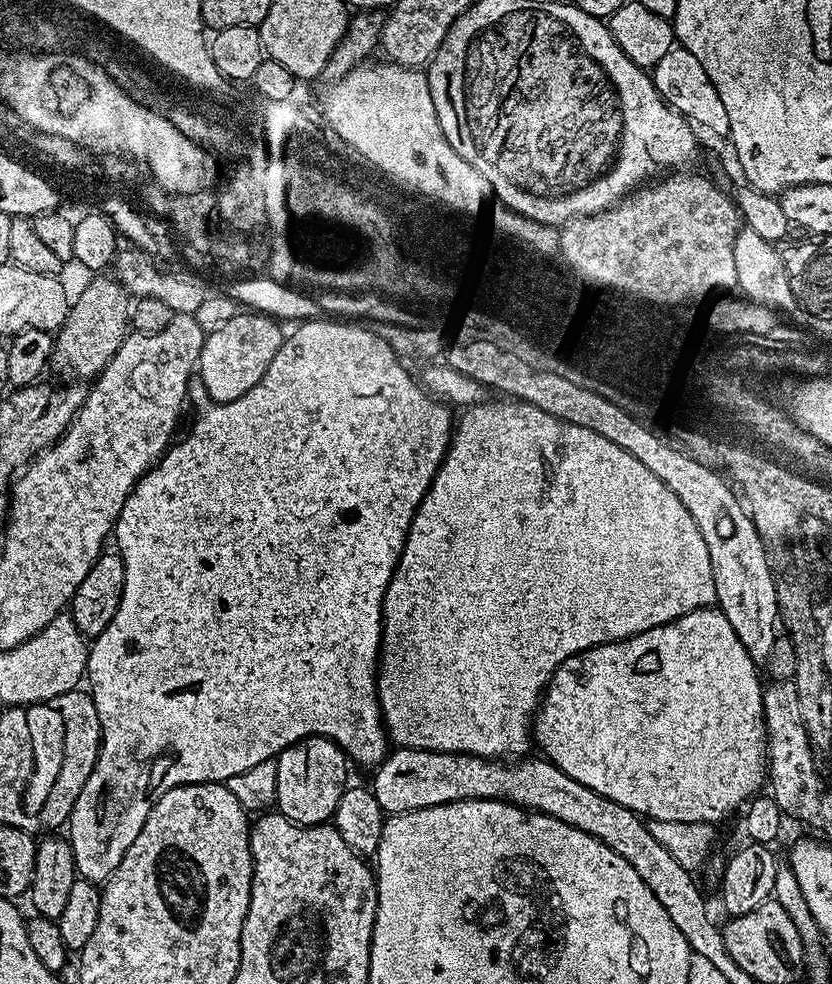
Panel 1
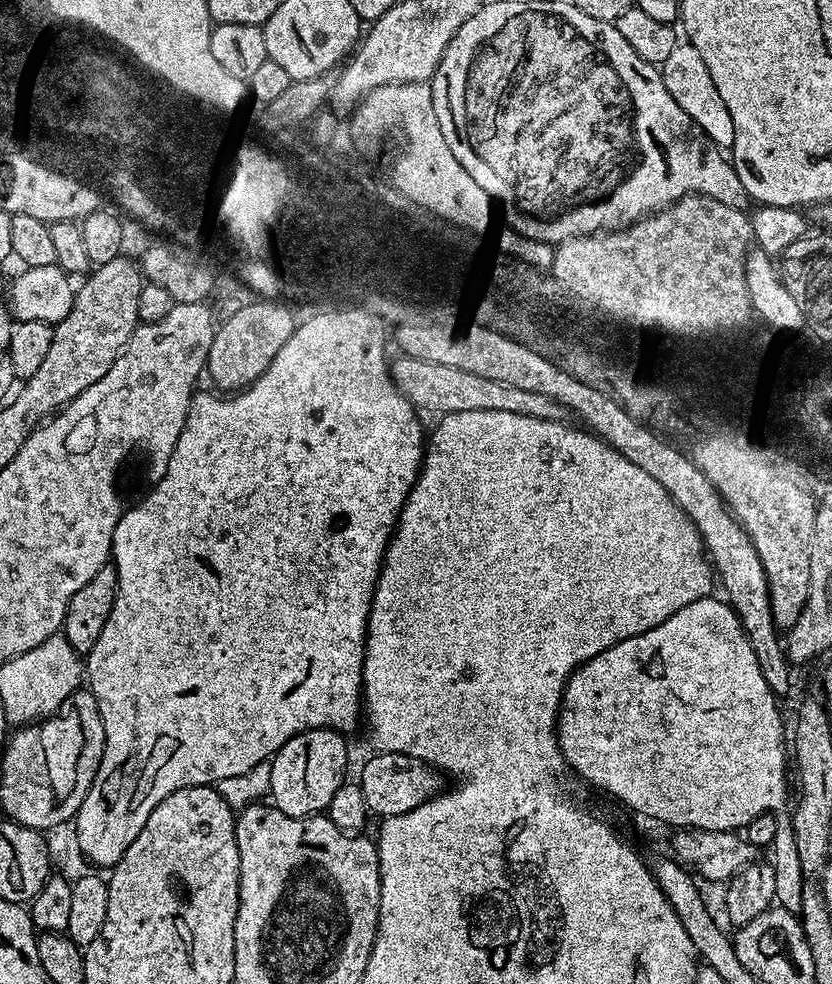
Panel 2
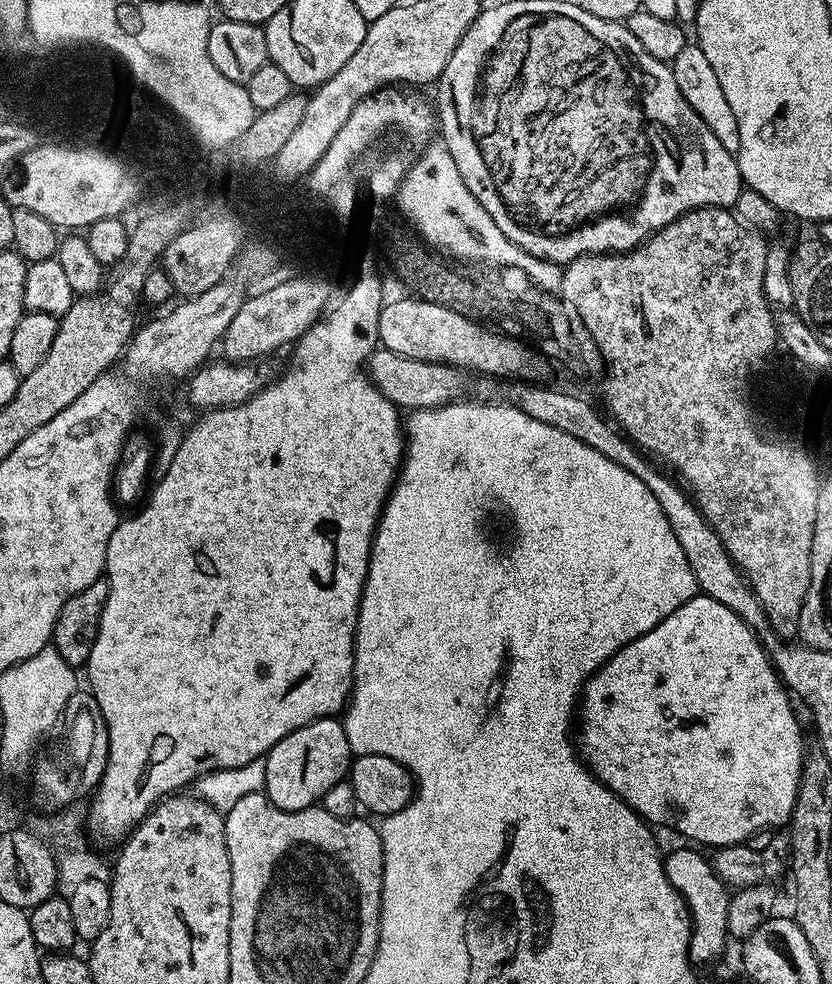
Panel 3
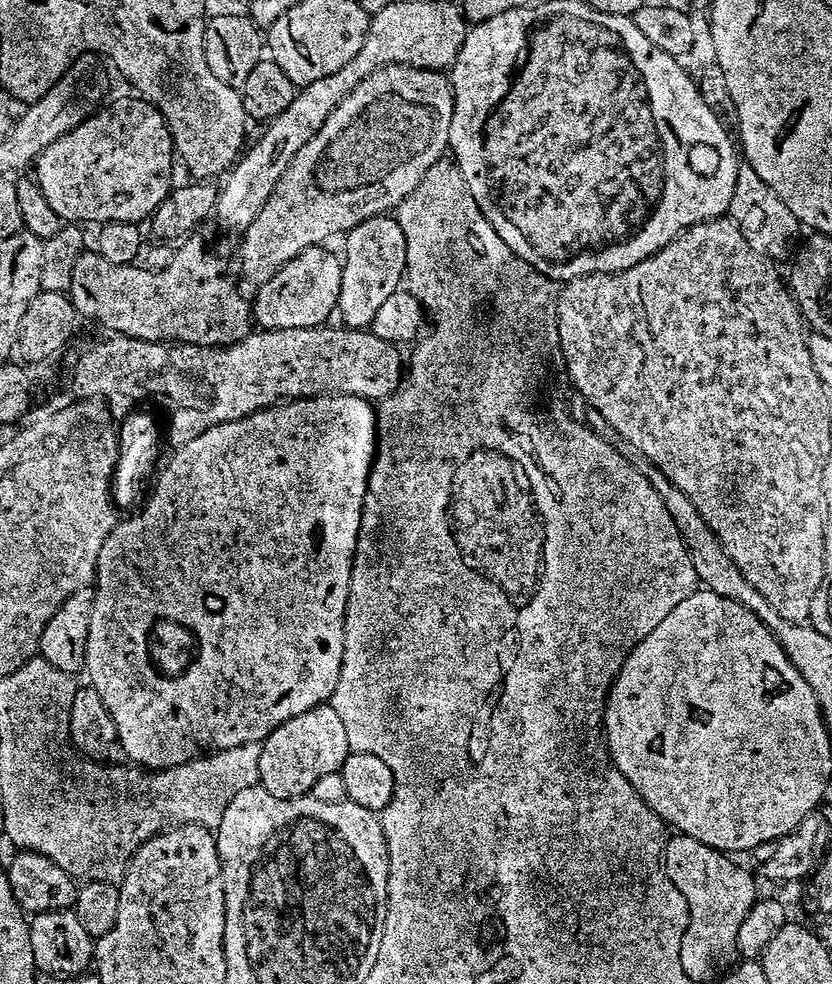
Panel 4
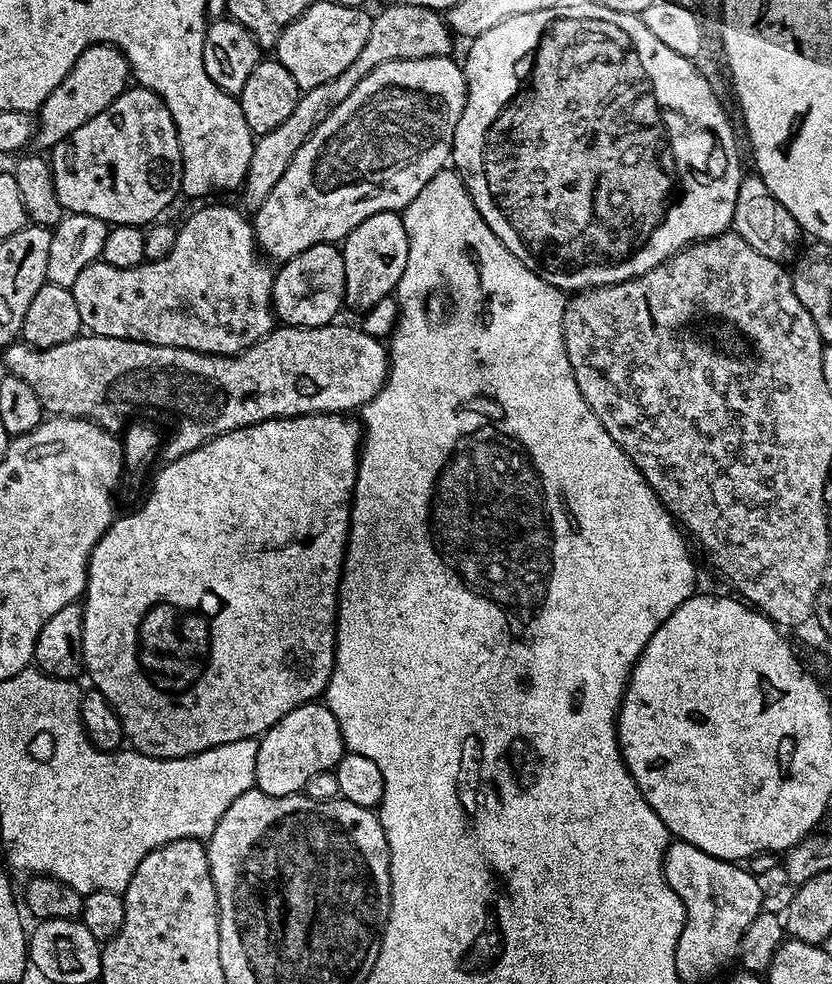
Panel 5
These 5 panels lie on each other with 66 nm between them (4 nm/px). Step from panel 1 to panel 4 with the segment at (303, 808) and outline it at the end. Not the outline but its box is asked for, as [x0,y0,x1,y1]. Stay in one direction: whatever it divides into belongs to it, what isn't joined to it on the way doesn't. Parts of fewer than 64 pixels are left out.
[259,703,349,800]

